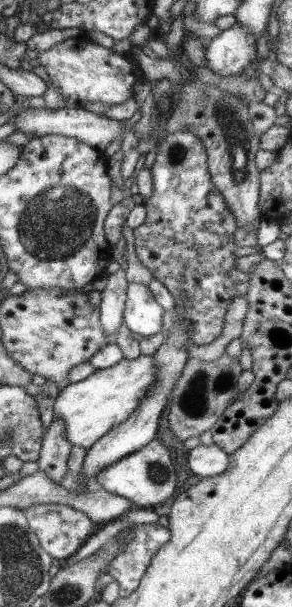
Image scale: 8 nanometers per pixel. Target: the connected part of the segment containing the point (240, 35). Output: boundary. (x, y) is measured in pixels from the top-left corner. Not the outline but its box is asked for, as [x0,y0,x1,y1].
[204,22,256,77]

